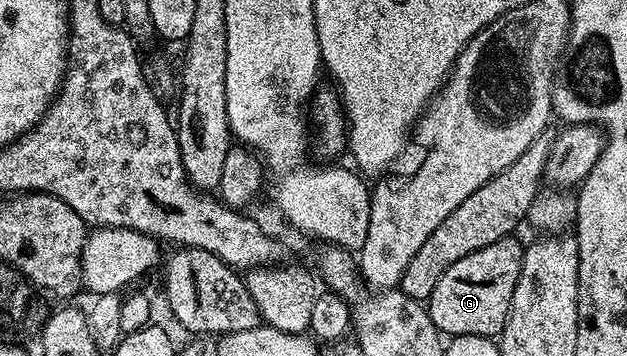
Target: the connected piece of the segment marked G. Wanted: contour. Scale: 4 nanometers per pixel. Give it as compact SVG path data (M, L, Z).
M515 237L493 241L485 249L461 257L454 265L449 265L437 281L431 298L425 306L431 315L433 325L444 336L452 335L489 335L498 337L503 333L503 326L509 317L513 305L513 289L517 289L517 277L521 277L521 265L525 247Z

